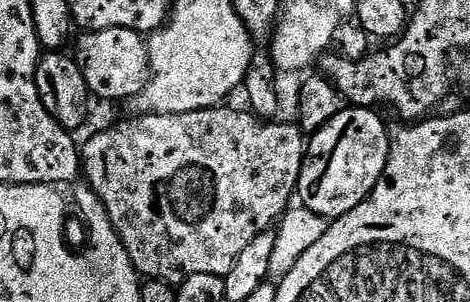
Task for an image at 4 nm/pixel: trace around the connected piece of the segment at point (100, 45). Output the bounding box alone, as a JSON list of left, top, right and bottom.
[77,28,150,101]

